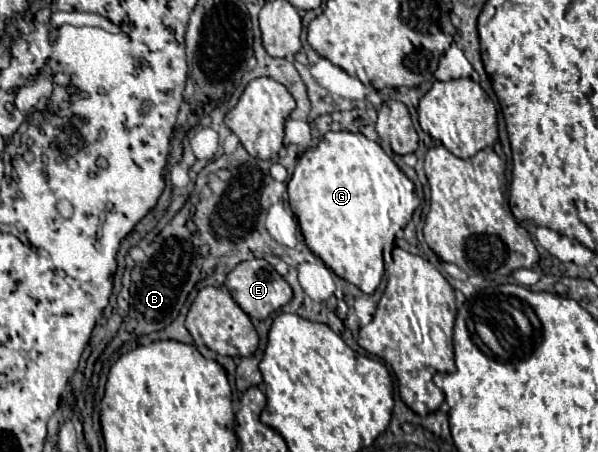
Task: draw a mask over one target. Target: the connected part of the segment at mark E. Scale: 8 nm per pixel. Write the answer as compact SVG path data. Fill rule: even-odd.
M258 258L240 262L234 270L230 270L224 286L228 288L232 298L238 302L238 306L248 316L258 318L258 320L268 318L272 312L276 312L278 308L282 308L284 304L288 304L292 300L292 288L288 286L288 282L266 260L258 260Z

